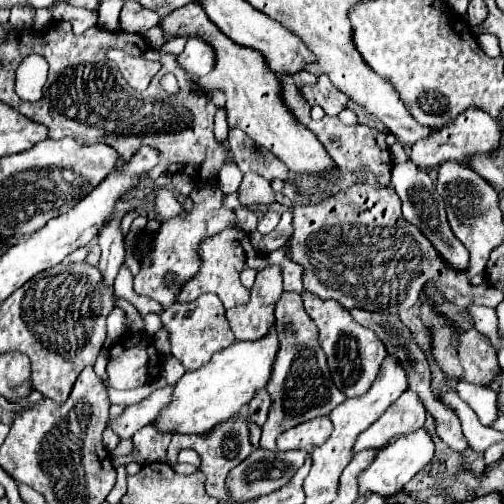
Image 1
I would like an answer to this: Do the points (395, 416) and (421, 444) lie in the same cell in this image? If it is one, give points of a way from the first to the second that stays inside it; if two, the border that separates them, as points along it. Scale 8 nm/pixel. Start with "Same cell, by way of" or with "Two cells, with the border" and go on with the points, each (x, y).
Two cells, with the border (378, 449), (386, 446), (395, 436), (399, 437), (423, 427)

